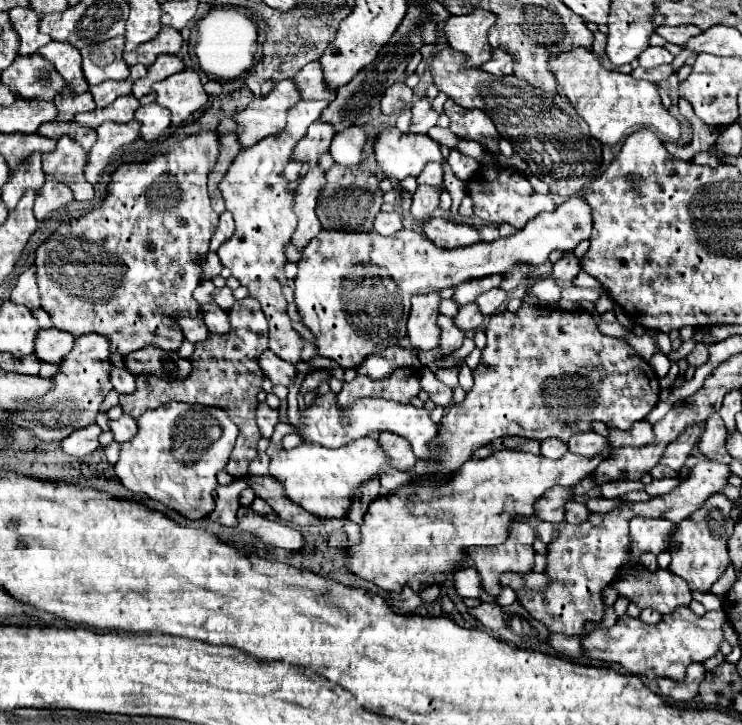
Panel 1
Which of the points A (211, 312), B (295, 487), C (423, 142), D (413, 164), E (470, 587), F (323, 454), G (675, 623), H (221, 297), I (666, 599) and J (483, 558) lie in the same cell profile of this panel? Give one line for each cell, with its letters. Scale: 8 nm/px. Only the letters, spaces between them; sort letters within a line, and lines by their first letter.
A
B F
C D
E
G
H
I
J

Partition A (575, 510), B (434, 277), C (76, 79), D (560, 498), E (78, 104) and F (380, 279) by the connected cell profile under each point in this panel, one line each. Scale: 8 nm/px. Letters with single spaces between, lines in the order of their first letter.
A
B F
C
D
E

